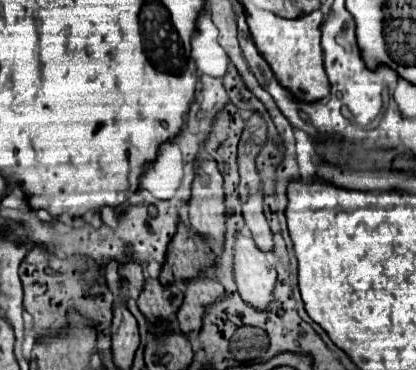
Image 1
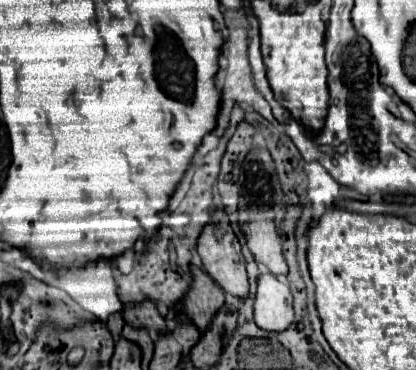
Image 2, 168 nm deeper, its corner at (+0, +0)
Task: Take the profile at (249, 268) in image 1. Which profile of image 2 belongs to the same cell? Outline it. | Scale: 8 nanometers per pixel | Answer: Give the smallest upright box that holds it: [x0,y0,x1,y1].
[254,272,294,330]

